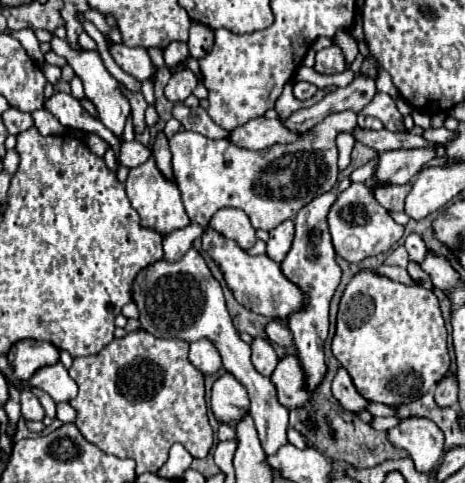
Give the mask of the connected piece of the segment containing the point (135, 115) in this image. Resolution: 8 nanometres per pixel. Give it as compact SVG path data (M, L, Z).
M122 83L118 85L118 89L120 89L120 93L124 95L124 97L128 97L128 101L130 101L130 105L132 105L132 121L134 121L134 129L140 133L146 125L144 125L144 111L146 111L146 107L148 107L148 103L146 103L146 99L144 99L144 95L138 91L138 93L132 93L132 91L128 91Z

